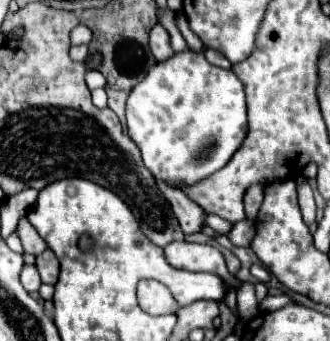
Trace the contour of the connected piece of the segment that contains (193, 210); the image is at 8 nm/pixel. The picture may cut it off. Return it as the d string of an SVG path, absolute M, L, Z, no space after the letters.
M157 181L157 185L159 185L161 193L165 195L165 199L169 201L173 213L177 215L183 233L187 233L187 235L199 233L205 225L205 211L197 203L193 203L183 191L177 191L177 189L169 187L167 183L161 183L161 181Z

